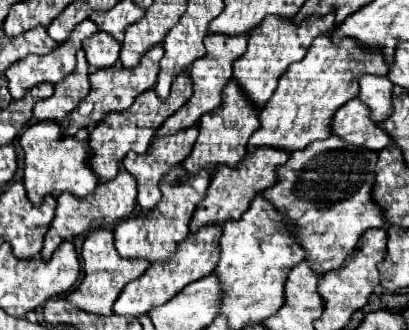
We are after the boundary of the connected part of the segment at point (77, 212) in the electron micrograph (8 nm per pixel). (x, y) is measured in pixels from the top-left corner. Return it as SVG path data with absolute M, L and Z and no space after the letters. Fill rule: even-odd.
M98 185L96 191L86 197L62 193L58 197L56 217L50 223L50 229L44 237L42 257L48 259L62 241L72 241L72 237L76 237L80 233L86 233L86 231L98 229L98 227L106 227L118 219L126 219L134 211L134 207L136 207L136 185Z

